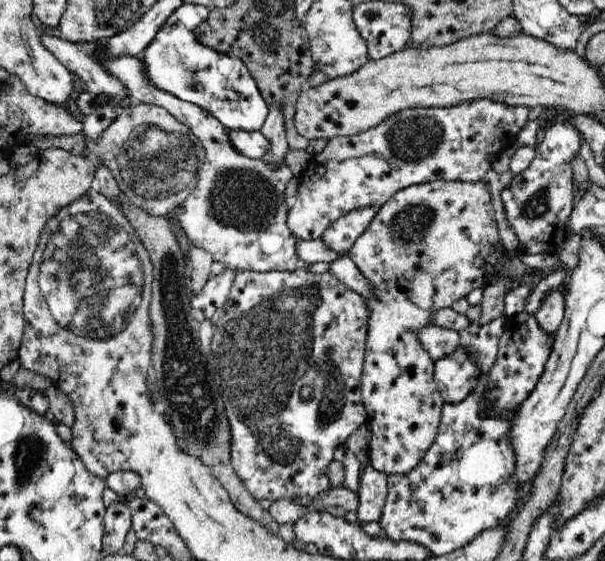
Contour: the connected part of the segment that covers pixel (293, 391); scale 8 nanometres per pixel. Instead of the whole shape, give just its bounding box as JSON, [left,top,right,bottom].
[198,269,370,506]

